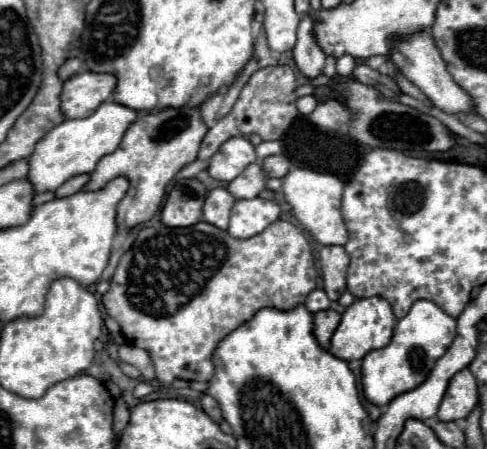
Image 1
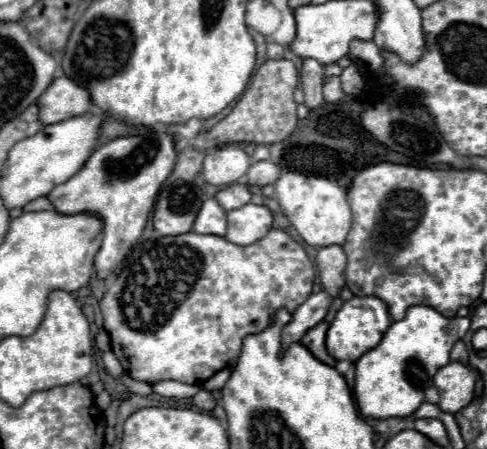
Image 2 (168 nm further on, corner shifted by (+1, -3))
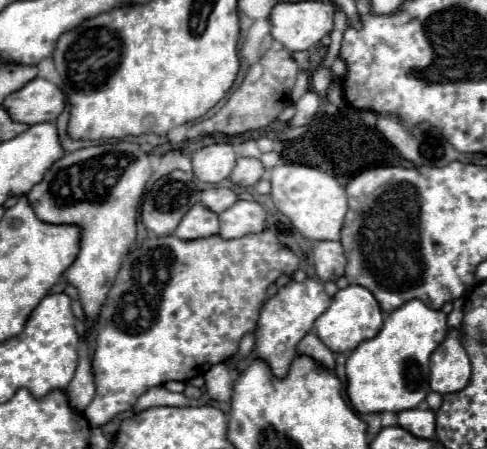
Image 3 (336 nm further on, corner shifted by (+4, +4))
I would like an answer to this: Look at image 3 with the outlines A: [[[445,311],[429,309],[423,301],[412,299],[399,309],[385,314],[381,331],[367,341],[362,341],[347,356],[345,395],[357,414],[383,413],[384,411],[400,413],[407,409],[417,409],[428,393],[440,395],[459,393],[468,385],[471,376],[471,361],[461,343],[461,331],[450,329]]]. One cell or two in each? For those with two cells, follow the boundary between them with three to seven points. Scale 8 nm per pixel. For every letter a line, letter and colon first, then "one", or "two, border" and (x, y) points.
A: two, border (449, 328), (445, 339), (429, 356), (428, 384), (431, 391)

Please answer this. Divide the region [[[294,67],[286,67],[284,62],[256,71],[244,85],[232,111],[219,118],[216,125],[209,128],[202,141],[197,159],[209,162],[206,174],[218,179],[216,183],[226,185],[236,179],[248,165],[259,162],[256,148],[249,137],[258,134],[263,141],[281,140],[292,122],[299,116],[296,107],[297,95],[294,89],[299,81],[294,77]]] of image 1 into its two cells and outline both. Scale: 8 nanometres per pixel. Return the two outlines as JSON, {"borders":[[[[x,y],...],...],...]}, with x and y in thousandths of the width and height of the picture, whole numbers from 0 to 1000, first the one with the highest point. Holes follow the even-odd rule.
{"borders":[[[[583,138],[573,140],[571,147],[552,147],[526,158],[497,196],[476,247],[462,261],[450,263],[444,278],[429,285],[415,314],[405,354],[429,361],[450,327],[474,305],[513,305],[530,298],[540,314],[577,312],[600,272],[614,258],[608,238],[610,212],[604,212],[604,198],[610,198],[608,189],[614,187],[604,171],[606,158],[608,154],[600,145],[598,151],[587,149]]],[[[487,303],[466,310],[446,341],[429,354],[423,388],[448,399],[444,408],[464,412],[485,399],[509,367],[532,361],[526,330],[511,305]]]]}

